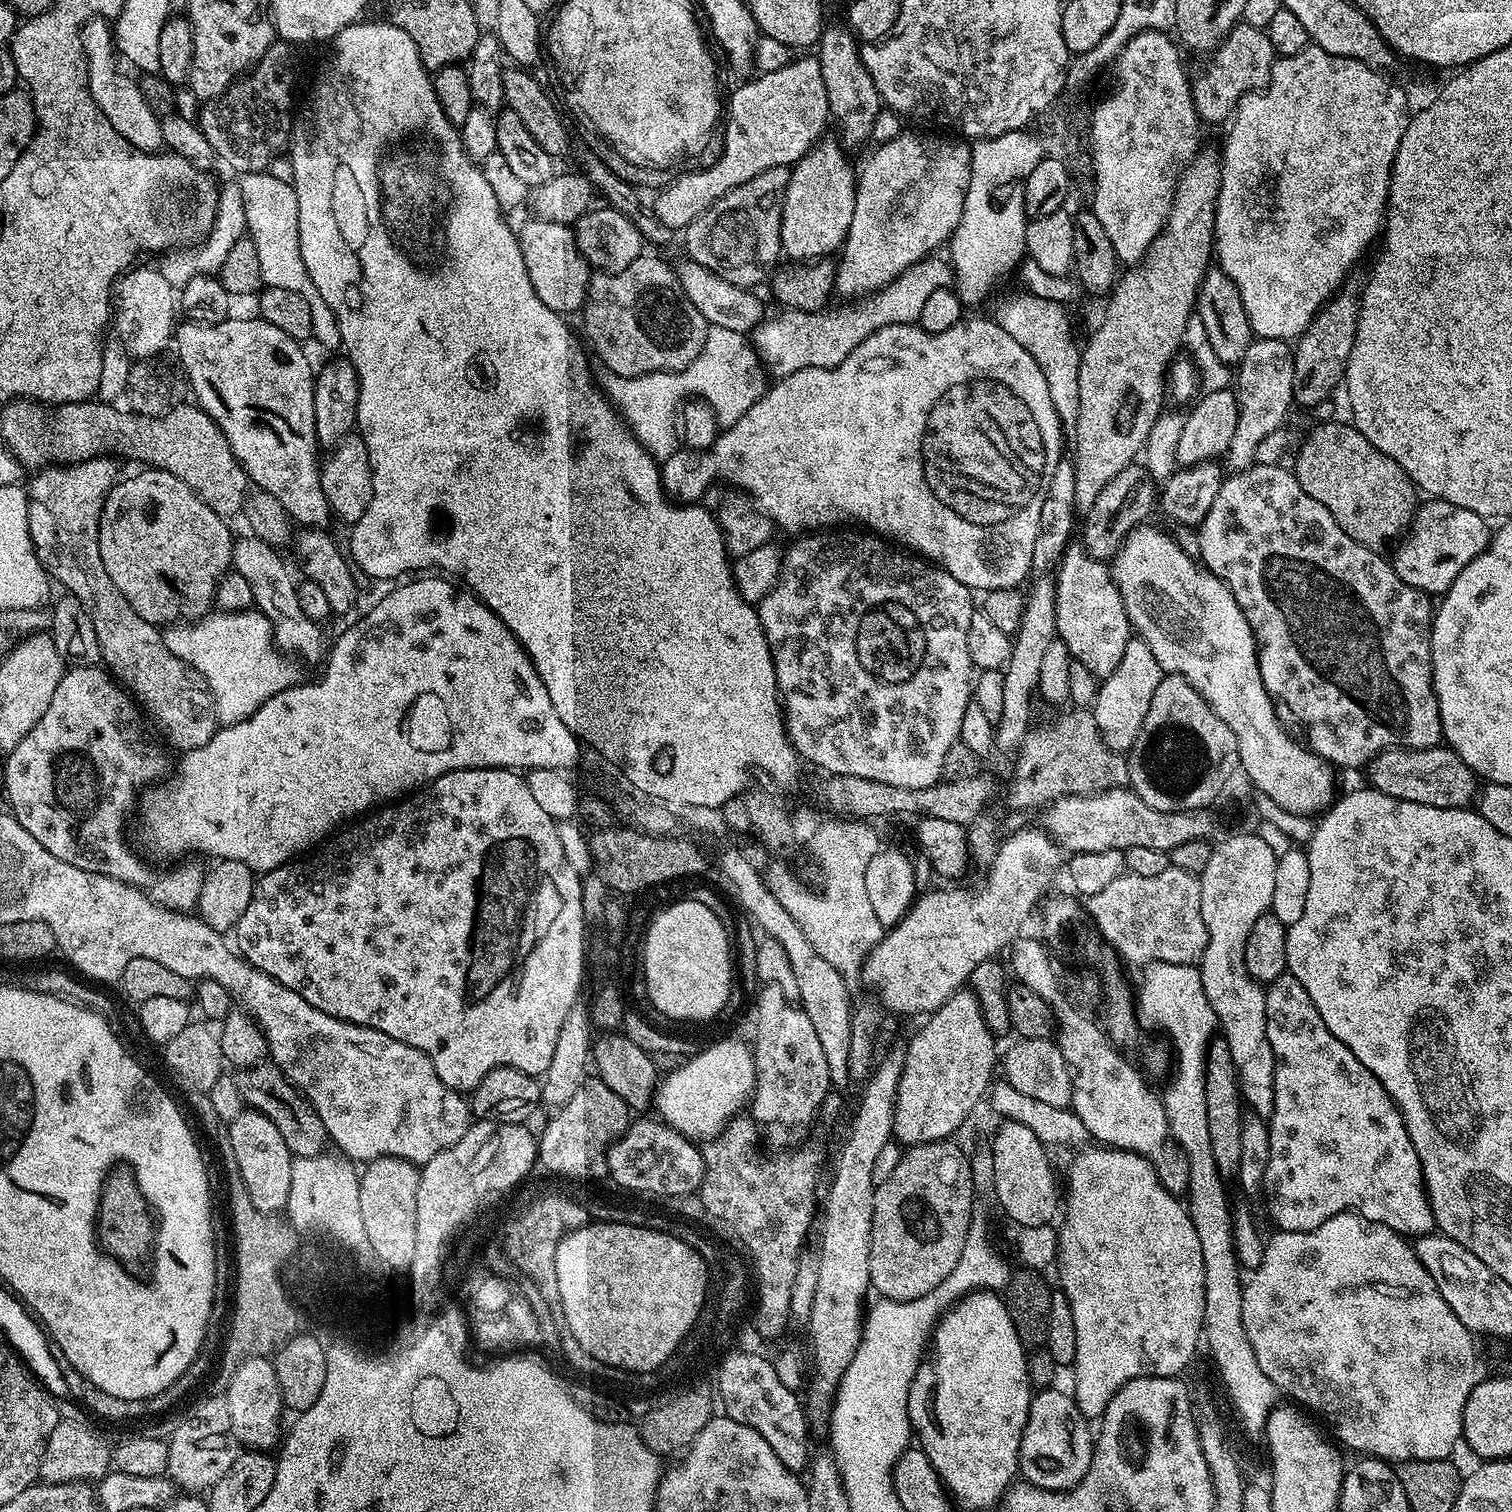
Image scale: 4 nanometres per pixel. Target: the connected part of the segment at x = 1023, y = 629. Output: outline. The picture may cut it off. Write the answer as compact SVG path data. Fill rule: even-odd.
M1048 574L1037 575L1031 584L1032 589L1027 589L1026 592L1024 614L1020 626L1012 639L1012 656L1002 669L1006 691L1003 698L1002 718L996 724L996 752L999 755L1008 756L1008 758L1015 757L1016 753L1020 751L1020 745L1024 743L1024 737L1030 731L1028 719L1032 716L1032 696L1034 700L1034 693L1037 691L1042 674L1042 657L1045 656L1050 642L1054 642L1058 638L1056 635L1056 581Z

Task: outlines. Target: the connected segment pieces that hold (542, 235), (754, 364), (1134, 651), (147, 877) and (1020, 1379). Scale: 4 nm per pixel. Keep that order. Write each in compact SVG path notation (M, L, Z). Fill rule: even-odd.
M528 218L521 228L518 228L520 245L522 246L522 259L526 262L526 274L530 274L530 282L534 285L534 292L550 310L561 314L568 312L579 313L584 307L584 299L588 293L588 277L590 265L586 258L578 250L575 231L569 225L558 222L546 222L535 218Z
M709 327L706 334L706 346L690 366L682 372L651 372L645 376L613 376L605 375L602 388L609 400L622 410L625 424L632 429L637 440L644 445L646 451L655 456L657 461L670 459L678 451L678 417L681 407L689 398L699 398L708 402L716 415L720 426L730 426L758 402L758 398L766 391L766 369L760 363L760 356L752 347L749 337L743 332Z
M1139 638L1129 640L1126 654L1122 654L1122 662L1118 662L1118 670L1103 677L1101 684L1104 685L1095 689L1096 703L1090 709L1102 742L1106 742L1110 750L1127 754L1132 749L1134 738L1138 738L1138 730L1142 730L1142 722L1146 719L1146 710L1150 710L1154 690L1158 690L1161 675L1158 658L1150 654L1150 646Z
M69 667L64 673L62 682L58 682L58 690L54 690L54 698L50 698L50 706L46 706L46 714L42 714L42 718L38 718L38 726L34 726L34 730L30 730L30 734L26 734L26 738L22 738L22 742L18 742L18 746L14 746L12 751L7 753L5 760L8 761L4 764L4 792L8 795L9 804L7 804L7 807L12 815L15 816L16 821L22 826L26 826L26 831L34 838L38 838L38 842L42 842L42 846L46 846L46 850L50 850L50 854L54 854L54 858L62 858L62 862L70 862L70 866L78 866L87 872L97 872L103 876L109 876L115 880L133 884L134 887L143 890L154 903L161 904L163 908L188 914L199 905L204 873L206 871L205 865L202 866L196 861L199 859L184 858L177 863L180 864L177 868L168 868L165 872L155 872L150 865L143 864L140 861L139 854L134 849L128 848L127 842L124 841L124 819L131 814L132 807L134 809L137 807L138 797L141 795L142 790L163 781L160 779L166 774L168 776L170 772L167 754L152 741L152 736L148 733L149 725L146 723L146 720L146 725L144 725L143 719L145 720L145 717L142 715L135 699L103 667Z
M977 1290L956 1301L951 1310L945 1311L941 1315L930 1337L930 1347L920 1361L916 1377L912 1379L912 1389L908 1395L908 1417L912 1423L915 1439L918 1441L918 1447L926 1454L926 1458L930 1458L930 1462L936 1468L940 1481L958 1501L959 1507L960 1504L964 1508L992 1508L995 1504L997 1507L1001 1503L1004 1493L1017 1479L1020 1466L1020 1443L1022 1434L1026 1430L1026 1418L1034 1395L1034 1387L1032 1388L1031 1382L1028 1381L1028 1360L1024 1355L1026 1355L1025 1346L1018 1338L1018 1330L1014 1330L1014 1322L1010 1322L1010 1314L1006 1310L1003 1299L997 1293Z

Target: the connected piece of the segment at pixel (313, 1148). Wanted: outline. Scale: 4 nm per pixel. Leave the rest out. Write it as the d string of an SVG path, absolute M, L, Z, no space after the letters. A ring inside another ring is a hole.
M271 1062L255 1064L252 1068L241 1068L234 1076L238 1086L238 1094L242 1094L245 1105L253 1112L266 1114L270 1122L274 1122L278 1134L286 1138L286 1146L293 1157L318 1156L329 1147L330 1141L326 1126L322 1126L322 1118L314 1110L314 1106L286 1078L286 1074Z

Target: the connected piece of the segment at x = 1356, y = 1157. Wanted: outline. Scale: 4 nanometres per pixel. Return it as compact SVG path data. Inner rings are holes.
M1290 974L1267 985L1266 1038L1274 1050L1274 1110L1267 1117L1270 1134L1270 1162L1262 1197L1268 1203L1268 1216L1282 1232L1309 1232L1340 1212L1355 1212L1375 1224L1385 1224L1405 1238L1429 1235L1436 1219L1424 1189L1418 1150L1410 1142L1400 1107L1386 1094L1382 1082L1350 1054L1350 1050L1322 1022L1322 1014L1310 1002L1310 994Z

